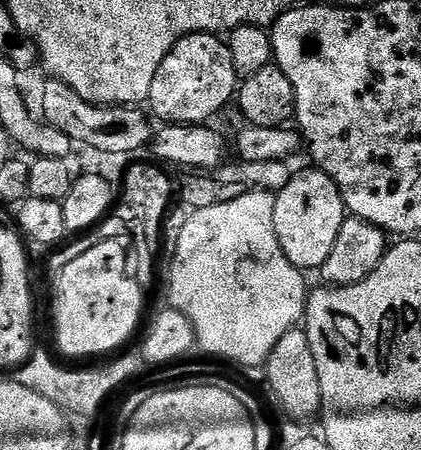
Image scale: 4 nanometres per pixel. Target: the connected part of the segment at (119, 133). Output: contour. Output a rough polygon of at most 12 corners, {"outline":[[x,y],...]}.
{"outline":[[46,80],[44,124],[78,146],[137,153],[149,121],[137,107],[84,101]]}

